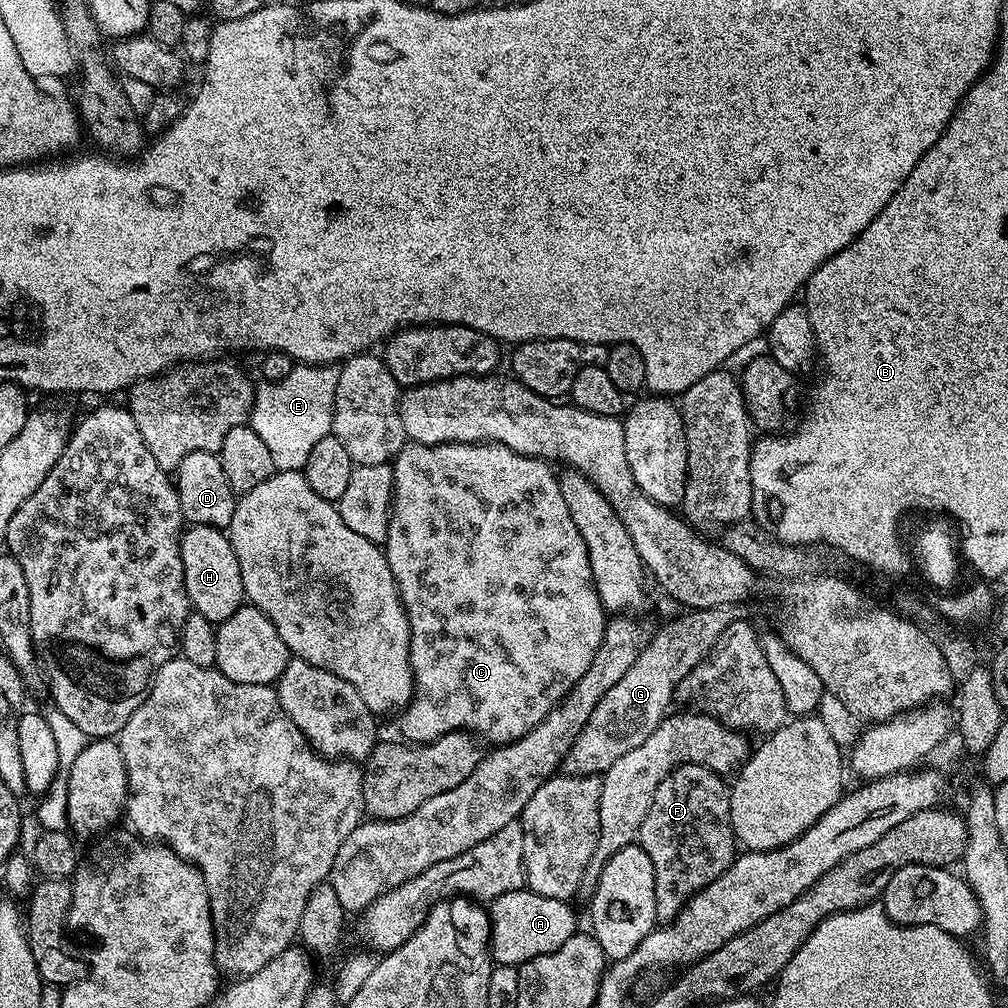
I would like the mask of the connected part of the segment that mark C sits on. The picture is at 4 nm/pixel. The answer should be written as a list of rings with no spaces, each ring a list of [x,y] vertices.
[[[408,442],[405,445],[401,452],[399,449],[395,453],[394,459],[390,464],[392,467],[392,503],[388,513],[388,529],[382,541],[384,558],[392,571],[392,582],[395,591],[397,593],[400,591],[398,600],[399,603],[404,605],[404,613],[408,619],[410,634],[412,635],[410,646],[408,647],[408,661],[412,667],[414,691],[412,693],[412,701],[408,703],[408,707],[403,709],[398,716],[398,719],[400,719],[400,732],[404,735],[401,737],[409,744],[431,744],[439,736],[445,736],[451,732],[467,732],[481,741],[487,742],[489,740],[489,745],[492,746],[503,746],[512,743],[513,740],[521,740],[527,732],[531,732],[534,726],[538,726],[538,722],[542,722],[542,718],[546,718],[546,714],[550,714],[550,710],[554,710],[556,704],[559,704],[568,695],[568,691],[578,682],[578,678],[582,678],[582,674],[586,674],[590,662],[594,662],[594,654],[604,637],[606,613],[602,602],[598,598],[598,590],[592,581],[586,542],[582,542],[582,534],[578,534],[578,526],[574,526],[574,518],[570,518],[570,510],[562,498],[562,490],[560,489],[557,473],[555,471],[552,473],[553,465],[549,461],[541,460],[538,456],[520,454],[506,446],[491,442],[478,444],[417,444]]]

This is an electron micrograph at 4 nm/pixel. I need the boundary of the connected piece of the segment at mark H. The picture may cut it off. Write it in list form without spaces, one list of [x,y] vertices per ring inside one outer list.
[[[201,524],[185,527],[180,538],[180,553],[191,611],[202,614],[202,618],[219,626],[223,620],[230,618],[230,614],[245,607],[242,570],[238,570],[238,558],[227,531]]]

